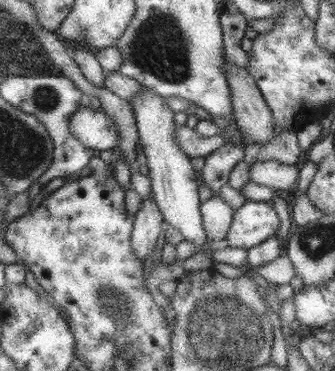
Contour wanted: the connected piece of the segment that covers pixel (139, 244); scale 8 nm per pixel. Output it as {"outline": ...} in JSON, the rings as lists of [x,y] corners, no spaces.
{"outline":[[[152,193],[141,201],[134,216],[130,247],[135,258],[143,262],[153,251],[163,217],[157,209]]]}

